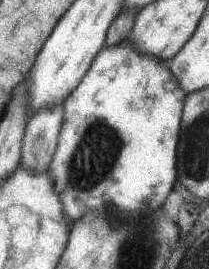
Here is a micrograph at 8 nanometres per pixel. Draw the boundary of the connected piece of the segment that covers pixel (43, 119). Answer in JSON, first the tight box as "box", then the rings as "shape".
{"box":[19,103,63,172],"shape":[[[58,103],[29,116],[21,139],[19,166],[23,169],[47,172],[56,149],[63,111],[62,103]]]}

